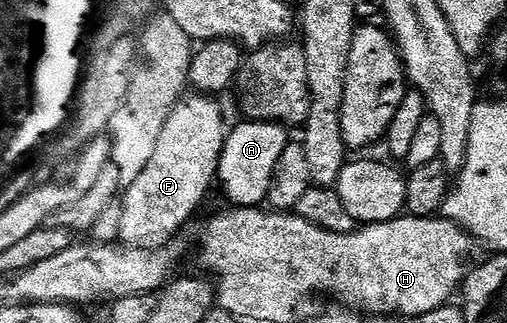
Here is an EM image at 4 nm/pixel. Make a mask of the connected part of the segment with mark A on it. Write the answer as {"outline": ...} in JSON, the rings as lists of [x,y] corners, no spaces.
{"outline":[[[248,120],[224,137],[224,149],[220,155],[218,184],[237,208],[255,208],[268,199],[270,182],[274,178],[274,166],[282,158],[282,150],[290,142],[289,129],[283,124],[264,124],[261,120]]]}

